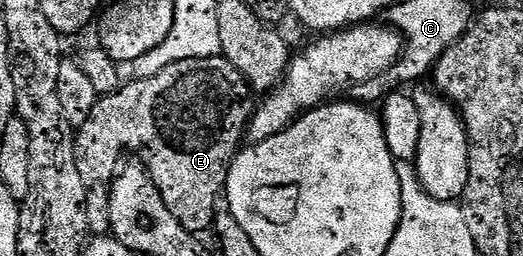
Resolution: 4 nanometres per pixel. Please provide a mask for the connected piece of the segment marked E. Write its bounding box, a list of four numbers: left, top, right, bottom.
[73,56,251,234]

